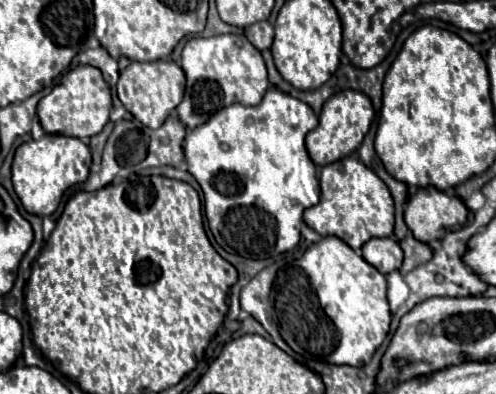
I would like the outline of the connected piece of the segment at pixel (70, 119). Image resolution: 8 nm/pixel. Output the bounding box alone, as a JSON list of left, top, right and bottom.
[37,66,111,138]

